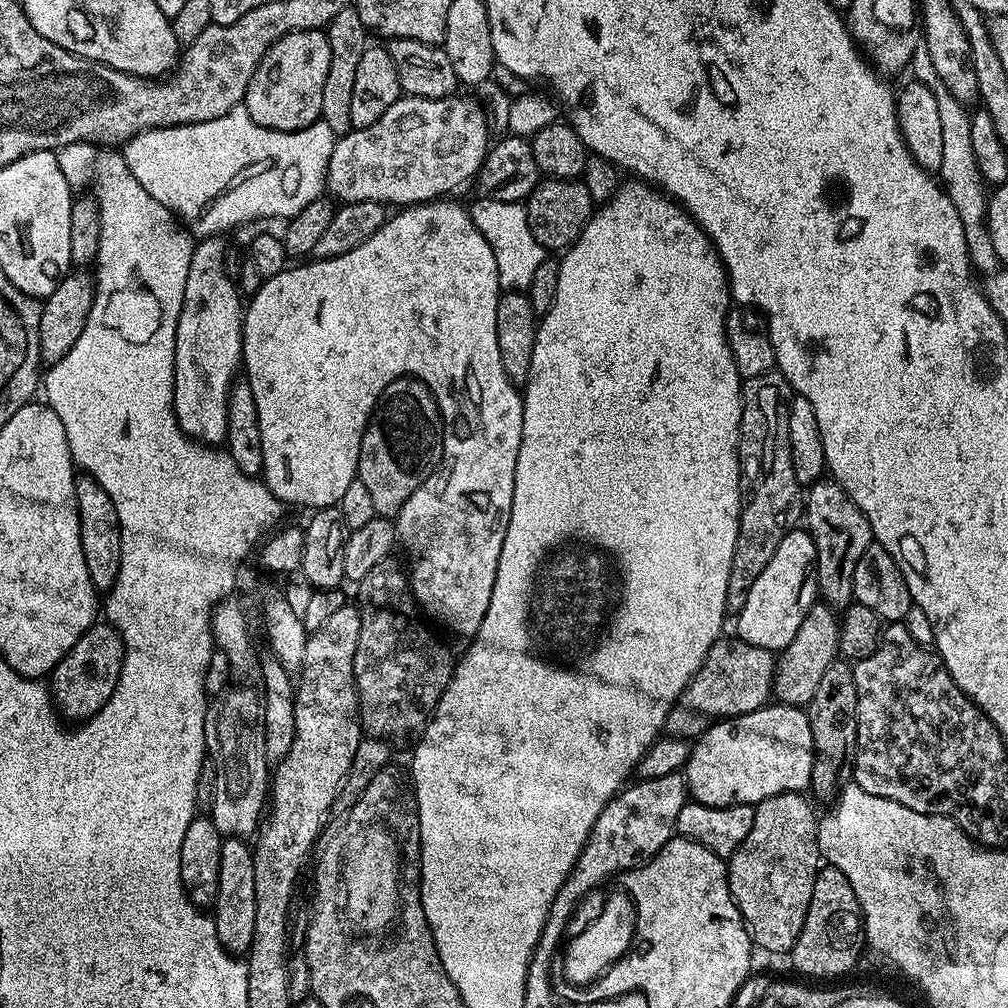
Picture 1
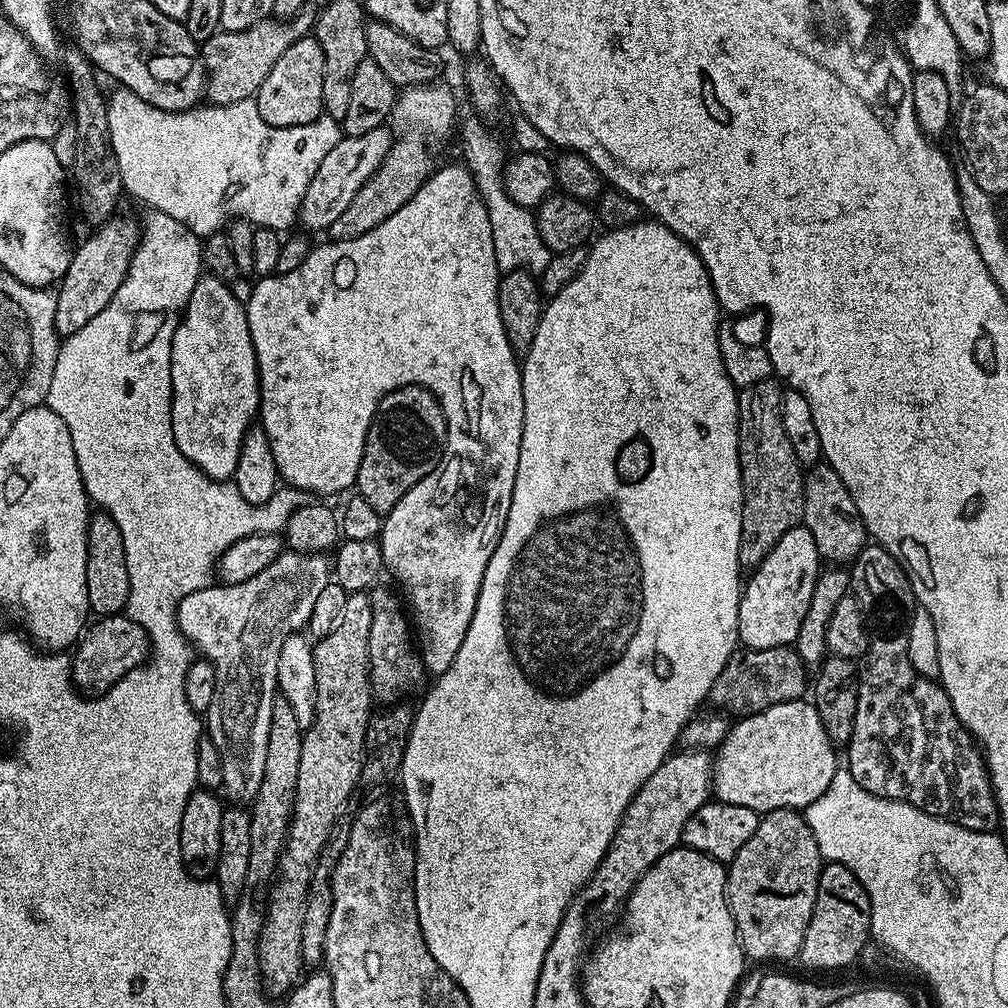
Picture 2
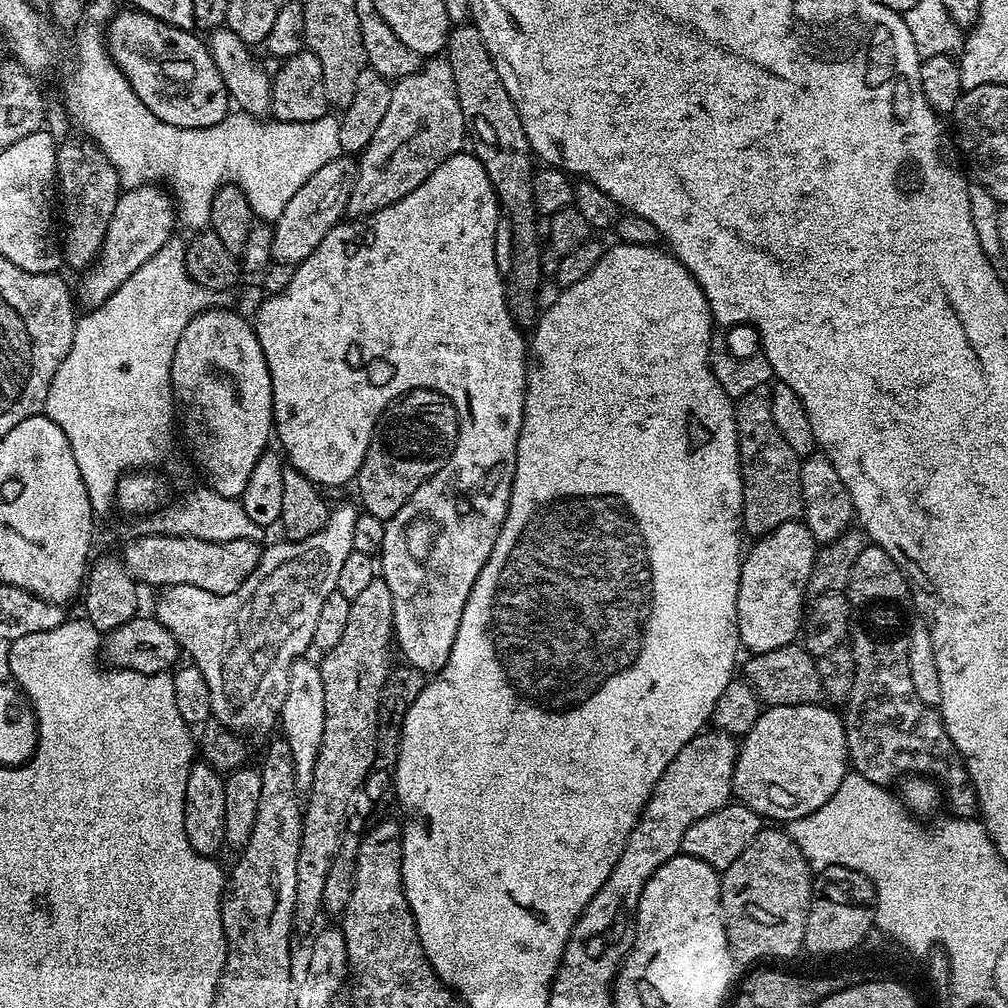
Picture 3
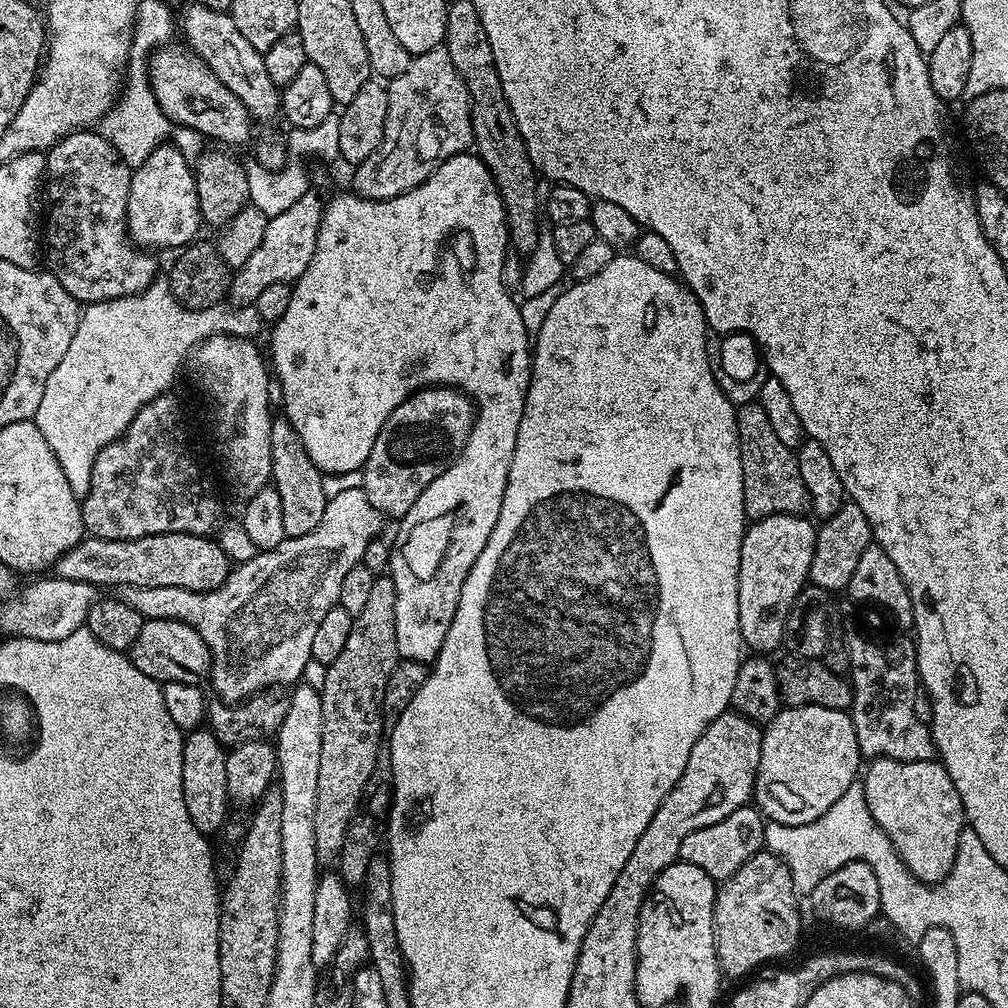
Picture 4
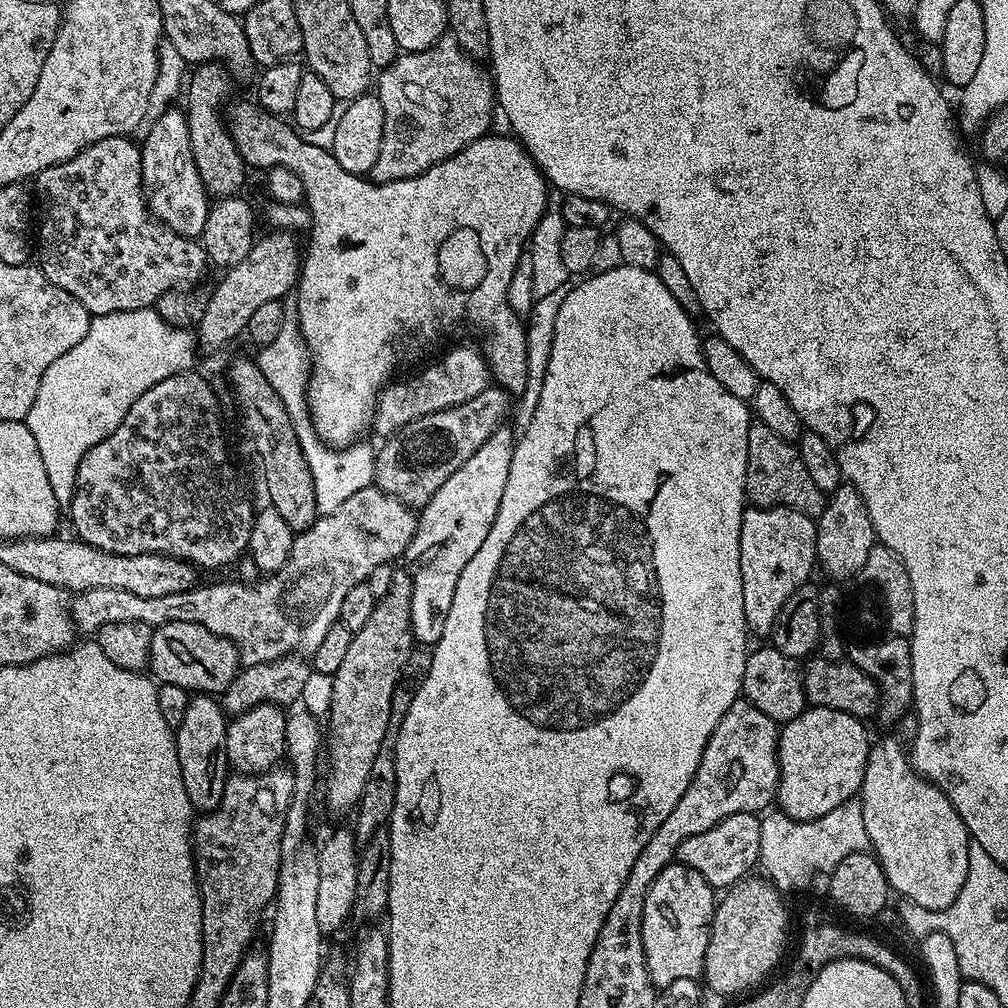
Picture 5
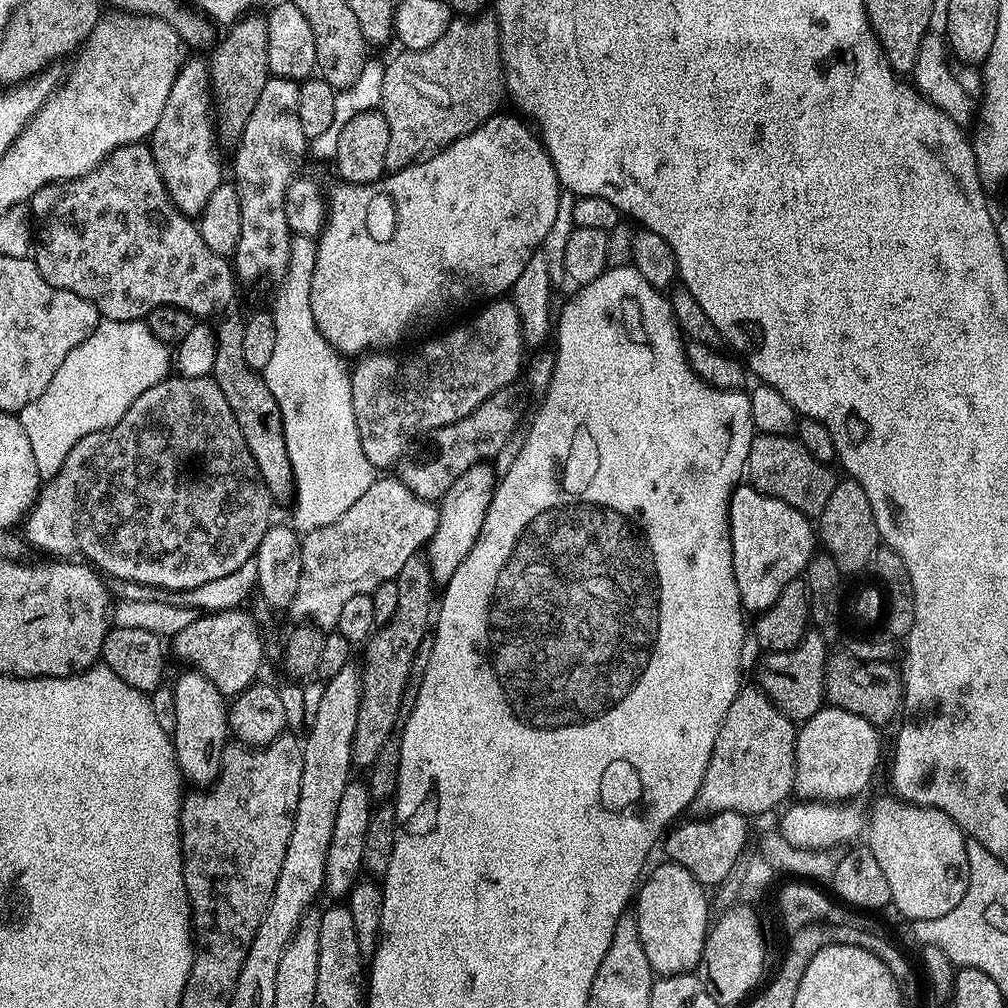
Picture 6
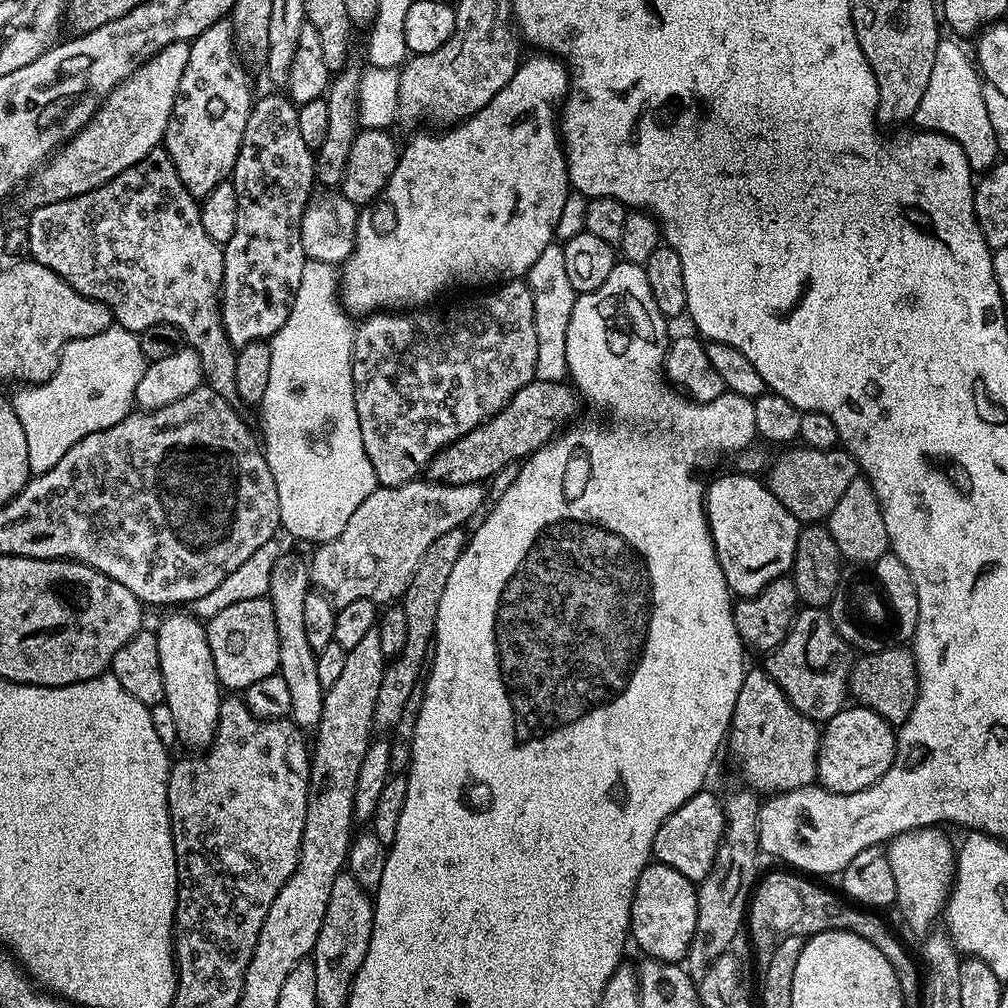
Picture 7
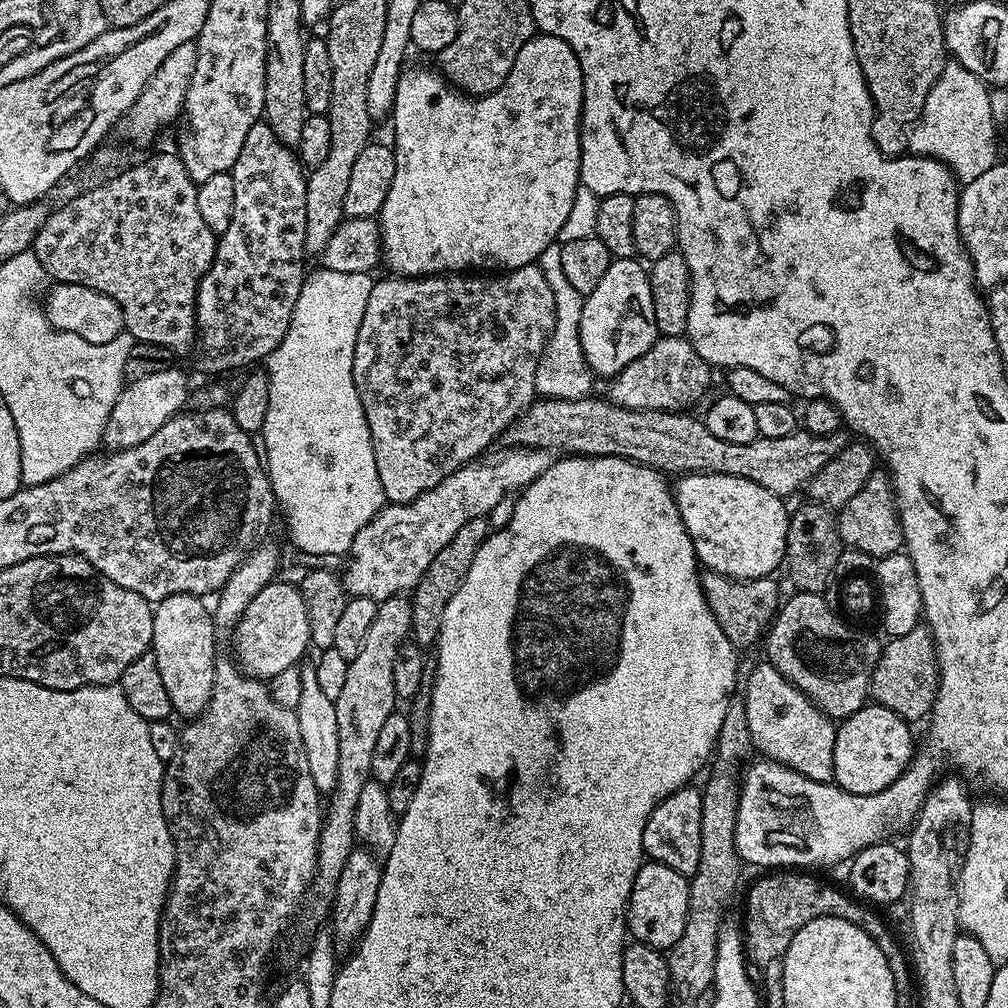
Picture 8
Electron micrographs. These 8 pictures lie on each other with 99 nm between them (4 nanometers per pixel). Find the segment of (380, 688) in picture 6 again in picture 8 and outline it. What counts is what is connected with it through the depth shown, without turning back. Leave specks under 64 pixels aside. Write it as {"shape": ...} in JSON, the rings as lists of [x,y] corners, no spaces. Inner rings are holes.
{"shape":[[[485,517],[470,518],[466,526],[458,529],[458,534],[438,550],[434,562],[430,562],[430,570],[422,574],[422,578],[416,584],[410,593],[412,601],[412,630],[411,639],[416,642],[422,640],[439,641],[440,627],[442,626],[442,614],[446,610],[446,602],[454,598],[454,590],[458,590],[461,580],[466,578],[470,570],[470,562],[474,562],[474,554],[478,554],[478,546],[487,538],[490,529]]]}

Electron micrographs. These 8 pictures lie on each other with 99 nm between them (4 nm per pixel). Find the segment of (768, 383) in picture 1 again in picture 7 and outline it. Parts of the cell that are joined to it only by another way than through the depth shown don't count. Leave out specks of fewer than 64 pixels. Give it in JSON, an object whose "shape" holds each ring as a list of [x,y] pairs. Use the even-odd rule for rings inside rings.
{"shape":[[[792,446],[781,452],[784,453],[771,461],[766,472],[766,483],[774,498],[778,498],[778,502],[805,525],[827,521],[834,506],[838,506],[838,498],[846,494],[850,482],[858,479],[855,458],[840,446],[830,450]]]}

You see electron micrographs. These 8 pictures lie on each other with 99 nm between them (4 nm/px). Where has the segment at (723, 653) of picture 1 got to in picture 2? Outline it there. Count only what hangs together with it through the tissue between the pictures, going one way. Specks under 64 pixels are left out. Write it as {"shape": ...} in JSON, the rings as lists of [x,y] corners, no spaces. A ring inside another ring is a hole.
{"shape":[[[741,647],[726,662],[722,674],[712,687],[711,703],[725,713],[751,714],[761,712],[770,706],[778,706],[782,702],[799,700],[805,695],[810,684],[809,669],[802,662],[800,653],[795,647],[787,648],[746,648]]]}

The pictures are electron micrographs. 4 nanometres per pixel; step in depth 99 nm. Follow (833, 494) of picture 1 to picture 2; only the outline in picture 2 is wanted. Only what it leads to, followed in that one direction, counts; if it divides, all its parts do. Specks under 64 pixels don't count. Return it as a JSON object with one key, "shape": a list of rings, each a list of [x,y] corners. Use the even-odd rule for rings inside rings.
{"shape":[[[817,462],[807,469],[804,477],[803,527],[814,534],[814,546],[818,546],[821,557],[836,566],[844,566],[856,559],[866,547],[866,529],[850,490],[838,478],[838,474],[827,462]]]}

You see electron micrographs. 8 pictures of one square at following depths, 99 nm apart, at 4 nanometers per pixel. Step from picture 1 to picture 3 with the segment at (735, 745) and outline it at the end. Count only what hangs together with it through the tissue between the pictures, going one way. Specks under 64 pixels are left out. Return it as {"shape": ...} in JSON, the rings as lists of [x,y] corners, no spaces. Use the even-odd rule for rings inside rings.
{"shape":[[[823,703],[768,706],[739,741],[732,790],[739,803],[757,812],[765,821],[791,822],[814,814],[818,806],[826,806],[826,802],[834,798],[834,790],[842,786],[842,778],[849,770],[844,721],[835,707]]]}

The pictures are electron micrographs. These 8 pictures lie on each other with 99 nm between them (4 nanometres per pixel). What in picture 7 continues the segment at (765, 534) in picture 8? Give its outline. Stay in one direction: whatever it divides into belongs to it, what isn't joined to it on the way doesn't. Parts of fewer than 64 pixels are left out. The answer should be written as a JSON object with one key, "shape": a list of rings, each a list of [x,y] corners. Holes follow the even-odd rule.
{"shape":[[[752,474],[731,475],[720,476],[713,484],[707,485],[704,513],[708,515],[708,529],[714,542],[712,551],[718,554],[720,574],[726,578],[729,589],[743,598],[758,594],[770,582],[791,573],[802,524],[794,518],[794,514],[790,514],[790,510],[786,510],[786,506],[782,506],[782,502],[778,502],[778,498],[774,498],[763,479]]]}

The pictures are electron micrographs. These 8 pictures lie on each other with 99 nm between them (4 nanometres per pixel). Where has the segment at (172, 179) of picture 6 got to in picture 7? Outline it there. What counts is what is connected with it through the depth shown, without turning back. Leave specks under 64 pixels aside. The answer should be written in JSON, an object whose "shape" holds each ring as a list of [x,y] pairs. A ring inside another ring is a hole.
{"shape":[[[231,19],[219,20],[214,22],[214,26],[202,30],[202,34],[190,41],[188,49],[190,62],[186,62],[186,70],[182,70],[182,82],[178,82],[178,94],[174,98],[170,122],[164,131],[162,147],[170,154],[174,170],[178,170],[178,178],[182,178],[182,186],[186,186],[192,196],[203,198],[210,194],[210,190],[214,190],[214,186],[232,175],[238,150],[242,146],[242,134],[246,134],[246,118],[250,118],[254,95],[252,80],[248,77],[249,69],[242,63],[236,50]]]}

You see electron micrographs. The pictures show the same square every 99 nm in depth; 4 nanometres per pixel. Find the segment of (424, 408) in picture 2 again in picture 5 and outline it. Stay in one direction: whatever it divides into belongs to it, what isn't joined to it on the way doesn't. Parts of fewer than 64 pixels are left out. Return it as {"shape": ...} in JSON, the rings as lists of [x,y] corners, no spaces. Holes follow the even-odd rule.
{"shape":[[[489,386],[474,398],[453,408],[426,414],[402,426],[376,452],[375,487],[398,498],[407,508],[419,510],[434,498],[438,486],[454,474],[505,423],[509,393],[499,386]]]}

